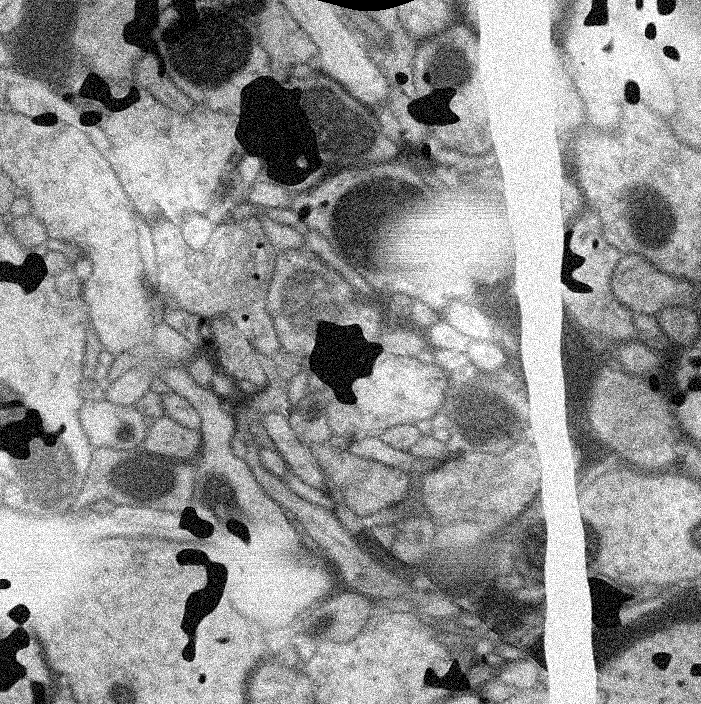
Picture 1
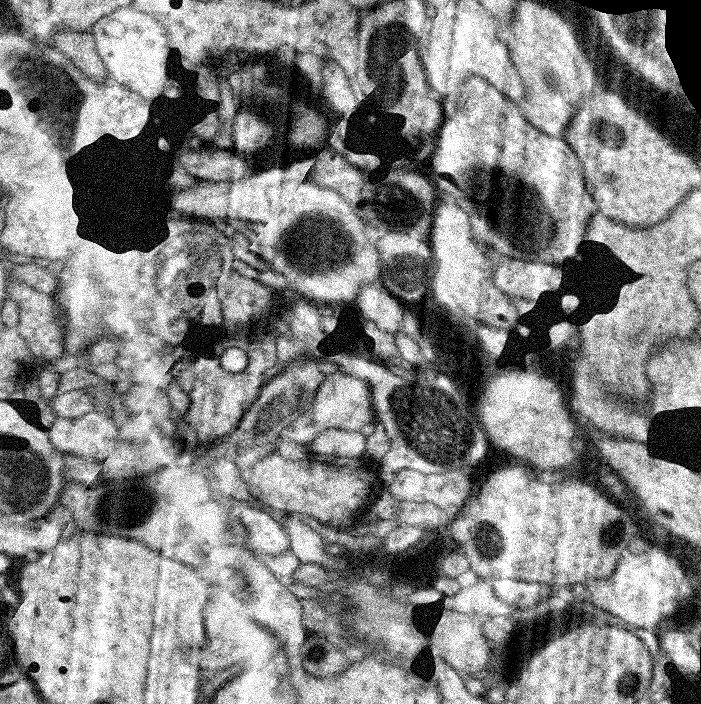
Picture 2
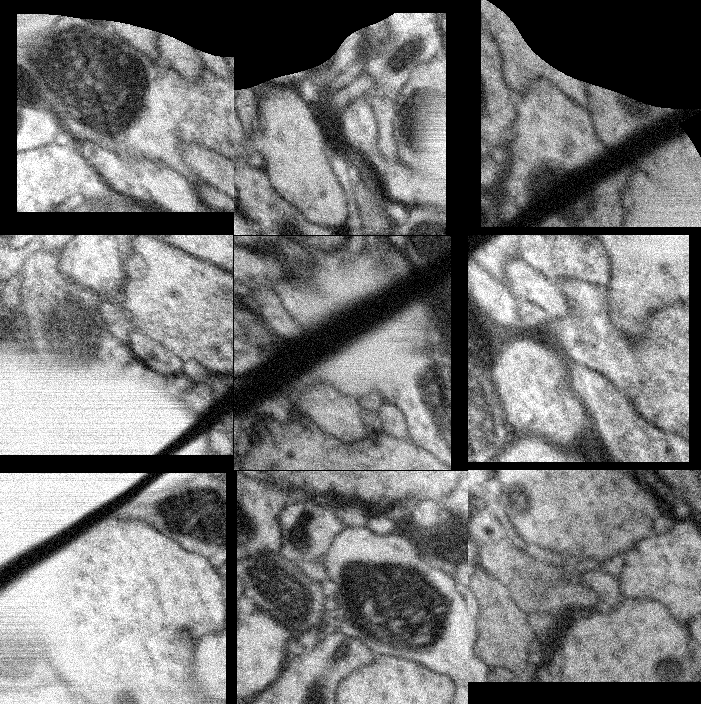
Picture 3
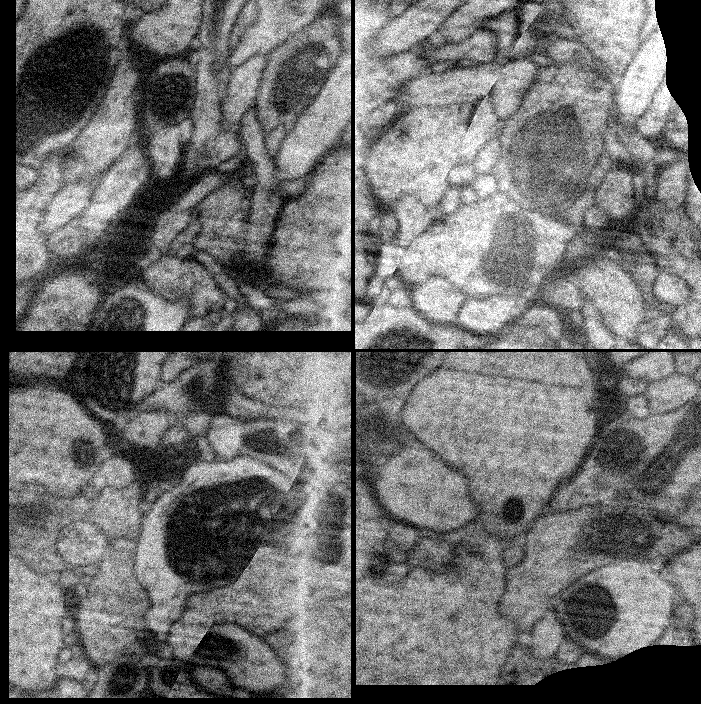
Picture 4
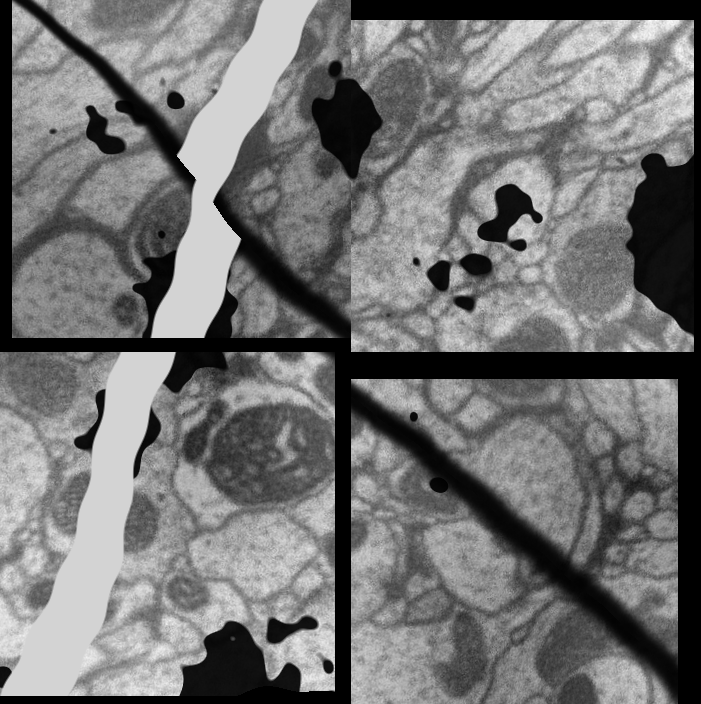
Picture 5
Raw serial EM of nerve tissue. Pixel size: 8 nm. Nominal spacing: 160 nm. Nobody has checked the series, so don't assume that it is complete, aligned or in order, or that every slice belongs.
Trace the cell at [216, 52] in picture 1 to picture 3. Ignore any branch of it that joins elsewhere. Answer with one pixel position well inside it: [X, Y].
[177, 51]

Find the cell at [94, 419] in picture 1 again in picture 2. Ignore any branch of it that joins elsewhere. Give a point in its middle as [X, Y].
[92, 437]

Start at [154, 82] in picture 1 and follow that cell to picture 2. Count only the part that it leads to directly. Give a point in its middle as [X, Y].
[79, 47]

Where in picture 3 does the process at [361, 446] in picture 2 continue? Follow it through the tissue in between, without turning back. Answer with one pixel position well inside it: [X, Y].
[340, 415]

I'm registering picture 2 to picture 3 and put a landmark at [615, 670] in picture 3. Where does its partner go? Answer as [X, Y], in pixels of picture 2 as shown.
[579, 680]

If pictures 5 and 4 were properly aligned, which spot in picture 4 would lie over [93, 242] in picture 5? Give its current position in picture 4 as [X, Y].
[48, 385]

